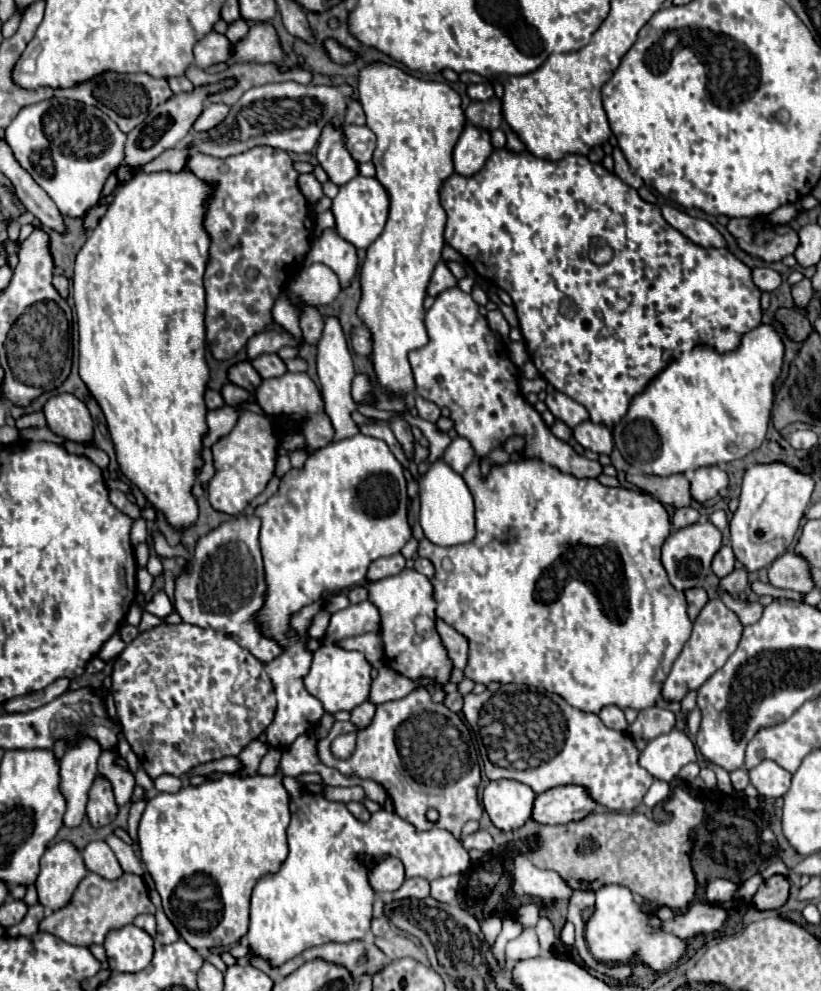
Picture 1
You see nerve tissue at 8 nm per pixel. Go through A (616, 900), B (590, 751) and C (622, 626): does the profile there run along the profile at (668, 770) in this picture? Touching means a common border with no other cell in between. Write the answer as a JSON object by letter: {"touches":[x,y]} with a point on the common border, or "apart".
{"A":"apart","B":{"touches":[643,767]},"C":"apart"}

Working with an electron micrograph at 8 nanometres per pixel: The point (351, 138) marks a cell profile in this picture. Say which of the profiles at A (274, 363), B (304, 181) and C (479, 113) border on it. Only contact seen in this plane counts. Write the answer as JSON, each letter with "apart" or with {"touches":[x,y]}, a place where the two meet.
{"A":"apart","B":"apart","C":"apart"}

